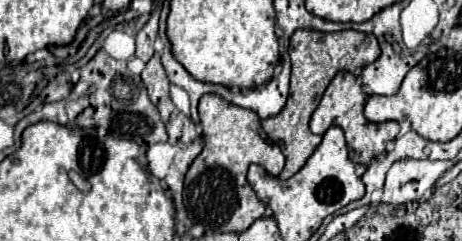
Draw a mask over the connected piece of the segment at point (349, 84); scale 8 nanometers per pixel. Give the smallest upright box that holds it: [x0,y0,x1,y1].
[310,72,400,164]

